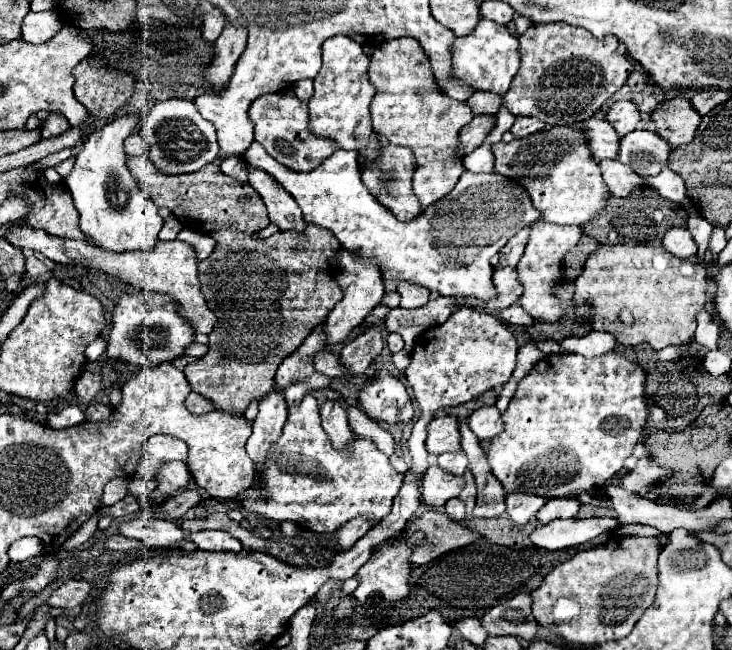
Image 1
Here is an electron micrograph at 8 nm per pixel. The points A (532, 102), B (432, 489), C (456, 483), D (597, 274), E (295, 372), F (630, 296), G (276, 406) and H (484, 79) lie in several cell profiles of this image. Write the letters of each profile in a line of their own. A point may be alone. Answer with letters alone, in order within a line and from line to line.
A
B C
D F
E
G
H

